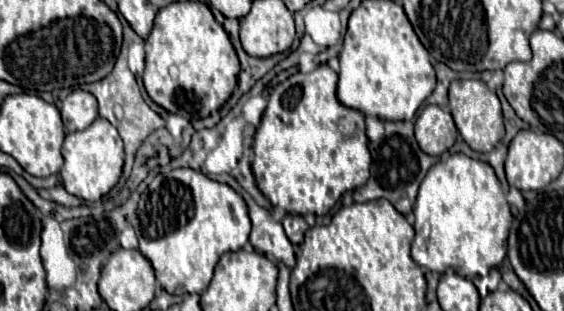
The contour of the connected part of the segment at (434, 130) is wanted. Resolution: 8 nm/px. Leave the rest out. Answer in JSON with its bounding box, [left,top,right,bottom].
[416,106,456,156]

